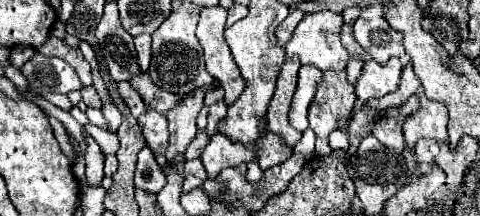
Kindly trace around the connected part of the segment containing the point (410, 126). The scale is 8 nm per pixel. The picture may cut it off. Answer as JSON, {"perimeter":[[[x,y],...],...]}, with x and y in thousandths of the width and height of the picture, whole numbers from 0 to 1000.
{"perimeter":[[[871,421],[871,449],[875,449],[875,514],[854,532],[842,569],[842,644],[846,644],[854,708],[863,708],[867,653],[879,634],[933,653],[933,606],[929,606],[933,514],[929,514],[929,495],[921,477],[892,468],[879,421]]]}

